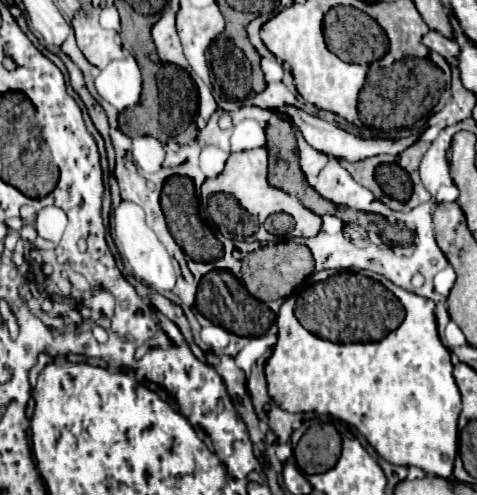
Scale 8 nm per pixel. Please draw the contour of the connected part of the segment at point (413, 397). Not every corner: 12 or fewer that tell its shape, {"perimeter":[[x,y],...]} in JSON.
{"perimeter":[[434,302],[376,344],[334,344],[280,306],[264,366],[286,412],[356,428],[448,478],[460,392]]}

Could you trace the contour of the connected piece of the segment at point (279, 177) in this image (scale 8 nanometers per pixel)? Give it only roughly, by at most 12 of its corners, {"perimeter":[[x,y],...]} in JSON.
{"perimeter":[[290,120],[266,126],[270,184],[318,216],[334,204],[306,182]]}

